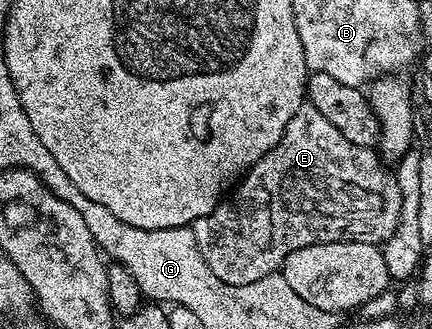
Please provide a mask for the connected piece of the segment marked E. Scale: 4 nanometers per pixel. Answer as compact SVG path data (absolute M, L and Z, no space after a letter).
M304 101L297 109L297 113L293 113L281 141L277 141L277 145L273 145L273 149L269 149L269 153L265 153L265 157L258 159L246 175L238 180L239 188L235 192L232 190L208 215L191 224L190 229L195 235L197 249L201 249L201 257L205 257L209 269L213 269L213 273L216 277L221 277L221 281L225 281L229 285L249 285L253 281L261 281L261 277L276 274L282 268L285 257L289 257L289 253L297 253L297 249L305 249L305 245L317 245L318 243L382 245L392 237L394 230L397 229L402 211L402 191L398 188L398 181L394 174L390 170L386 171L383 166L385 163L378 150L353 145L353 141L348 141L332 123L325 121L325 117L321 117L321 113L317 113L317 109L313 109L311 103Z

